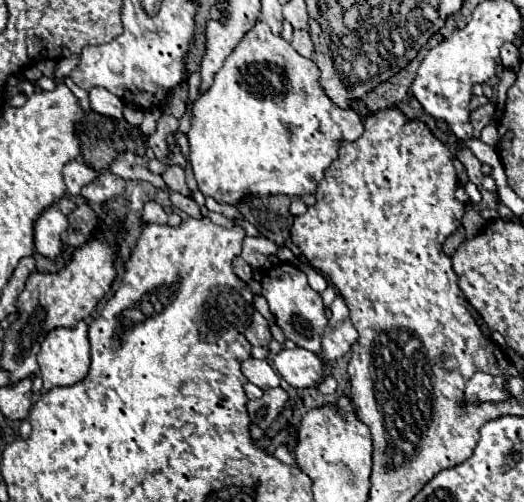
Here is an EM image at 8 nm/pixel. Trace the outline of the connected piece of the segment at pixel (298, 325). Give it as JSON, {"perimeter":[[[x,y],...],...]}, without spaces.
{"perimeter":[[[279,263],[267,269],[263,275],[263,297],[267,299],[269,309],[275,315],[275,323],[283,329],[287,339],[295,341],[299,347],[307,351],[321,351],[321,337],[327,325],[325,305],[321,301],[321,295],[309,287],[307,277],[299,267],[291,263]]]}

